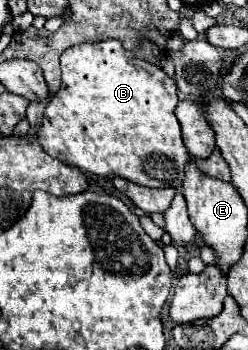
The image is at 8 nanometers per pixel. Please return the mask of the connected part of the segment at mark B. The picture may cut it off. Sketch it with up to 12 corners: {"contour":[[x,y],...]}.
{"contour":[[116,39],[62,53],[40,145],[92,175],[184,181],[178,89]]}

